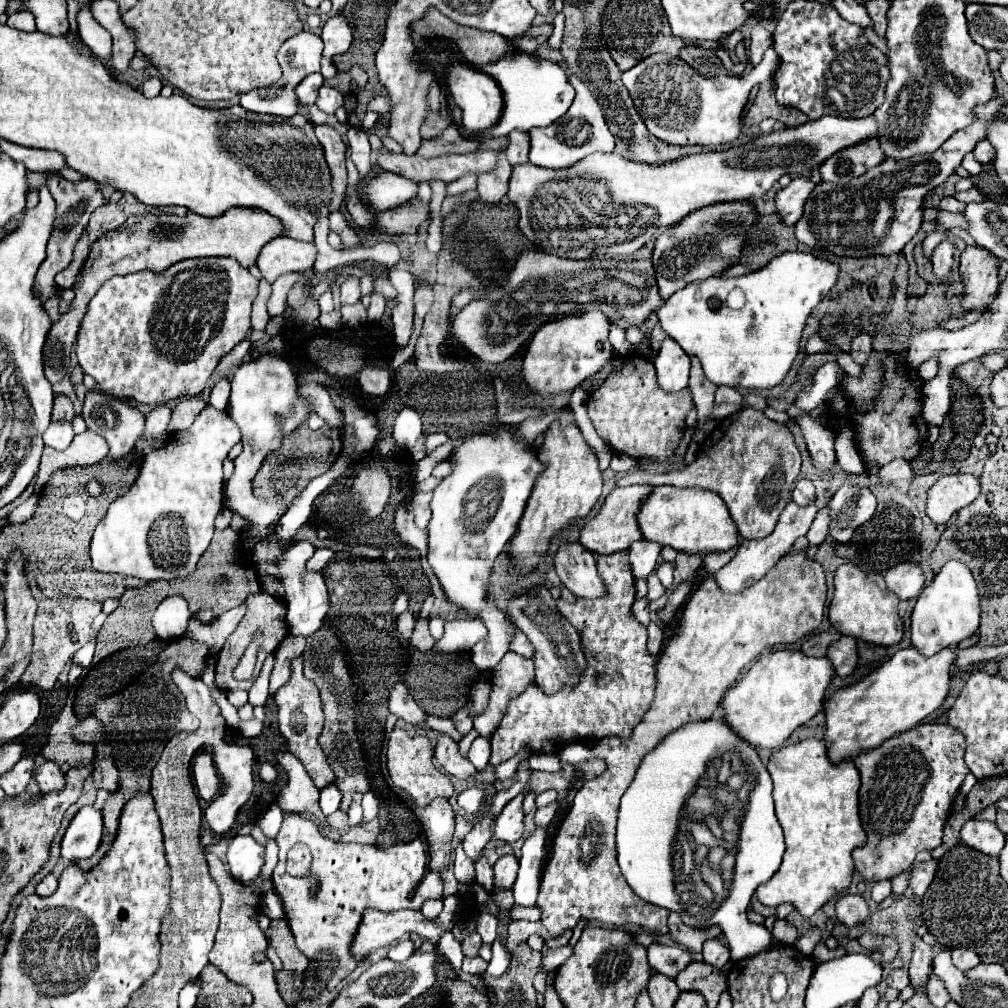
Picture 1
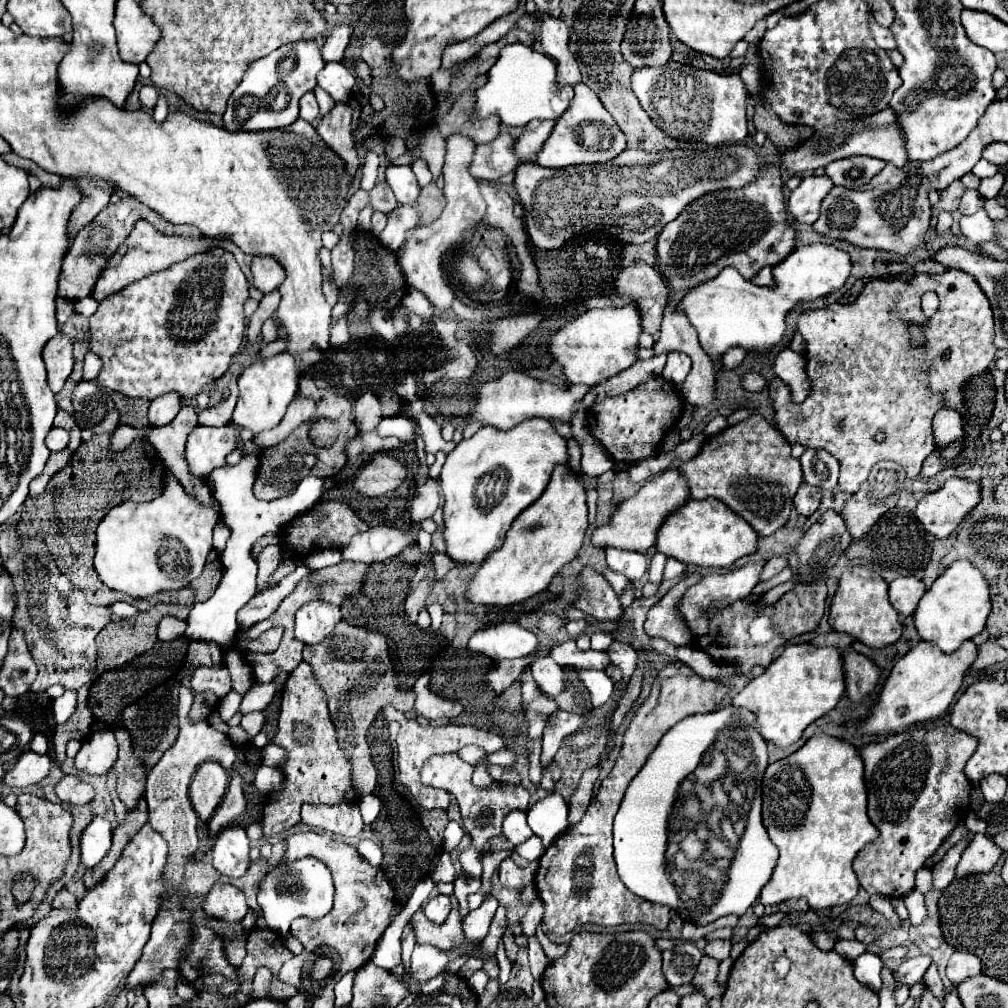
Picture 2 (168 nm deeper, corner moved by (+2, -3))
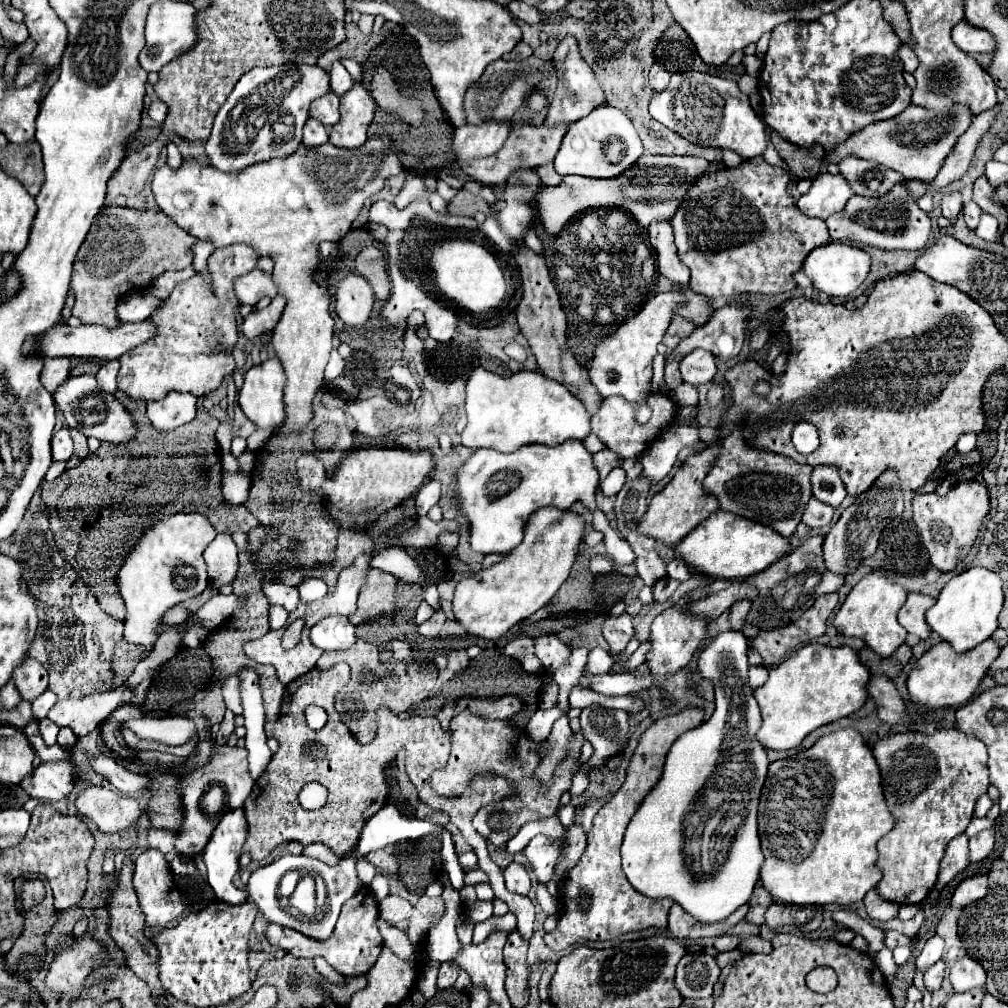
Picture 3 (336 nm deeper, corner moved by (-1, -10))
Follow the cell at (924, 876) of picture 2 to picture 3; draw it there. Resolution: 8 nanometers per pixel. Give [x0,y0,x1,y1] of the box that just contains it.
[937,835,969,887]

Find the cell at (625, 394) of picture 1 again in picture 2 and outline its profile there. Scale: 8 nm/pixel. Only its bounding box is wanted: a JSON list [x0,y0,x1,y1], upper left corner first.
[588,376,682,464]

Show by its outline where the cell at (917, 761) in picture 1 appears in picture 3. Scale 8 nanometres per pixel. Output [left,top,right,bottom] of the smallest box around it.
[873,729,991,905]

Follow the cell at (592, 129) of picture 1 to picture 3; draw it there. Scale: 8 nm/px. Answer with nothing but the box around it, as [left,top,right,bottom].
[555,105,643,179]

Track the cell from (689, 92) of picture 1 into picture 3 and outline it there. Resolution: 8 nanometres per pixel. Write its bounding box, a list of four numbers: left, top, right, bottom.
[649,73,767,159]

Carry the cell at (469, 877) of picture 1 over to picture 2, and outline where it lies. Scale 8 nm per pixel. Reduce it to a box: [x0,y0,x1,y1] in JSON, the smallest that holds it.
[454,872,482,918]

